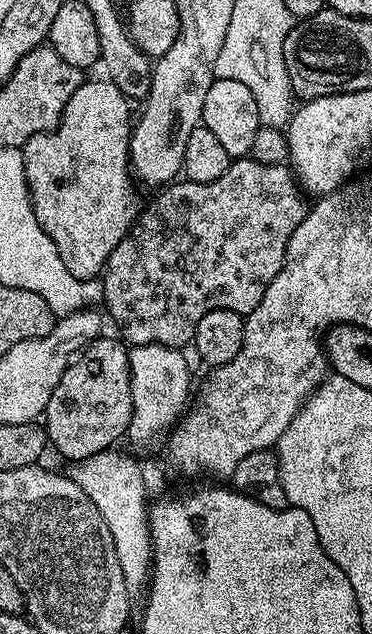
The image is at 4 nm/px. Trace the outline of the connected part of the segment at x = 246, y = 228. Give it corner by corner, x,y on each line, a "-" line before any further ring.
234,158
231,159
228,170
224,170
224,174
220,174
220,178
216,178
216,182
199,184
183,179
182,184
178,183
174,182
163,187
157,193
159,196
147,208
145,205
139,211
138,219
130,227
130,233
122,239
120,246
116,246
116,250
112,250
100,277
105,311
108,316
108,311
110,311
110,316
114,319
115,326
118,327
117,335
130,346
159,344
160,346
182,349
193,341
196,326
200,326
200,318
204,318
204,314
219,308
220,310
232,310
245,318
249,312
256,310
256,306
260,306
260,298
264,298
264,290
268,290
268,286
272,286
272,278
276,278
276,274
280,274
280,270
284,266
292,230
296,230
296,226
300,226
300,222
304,222
308,211
307,197
300,191
300,185
293,171
286,164
264,166
264,162
256,162
249,158

